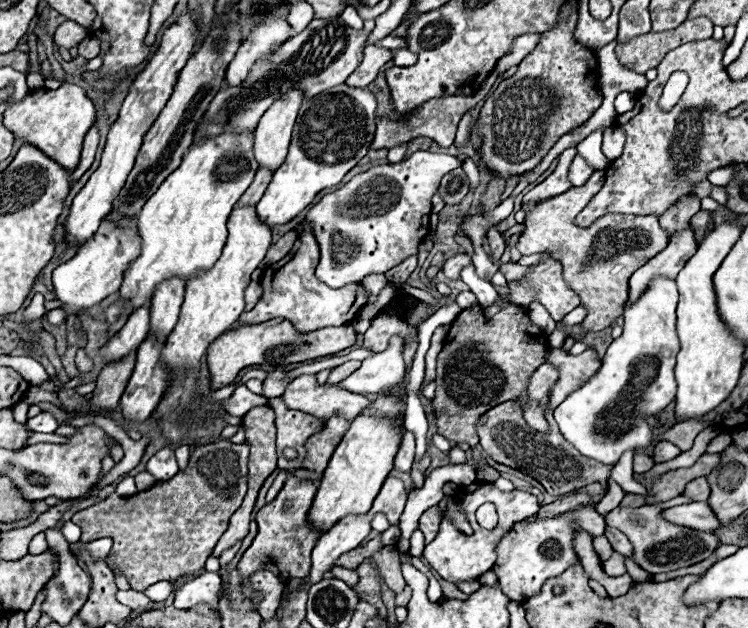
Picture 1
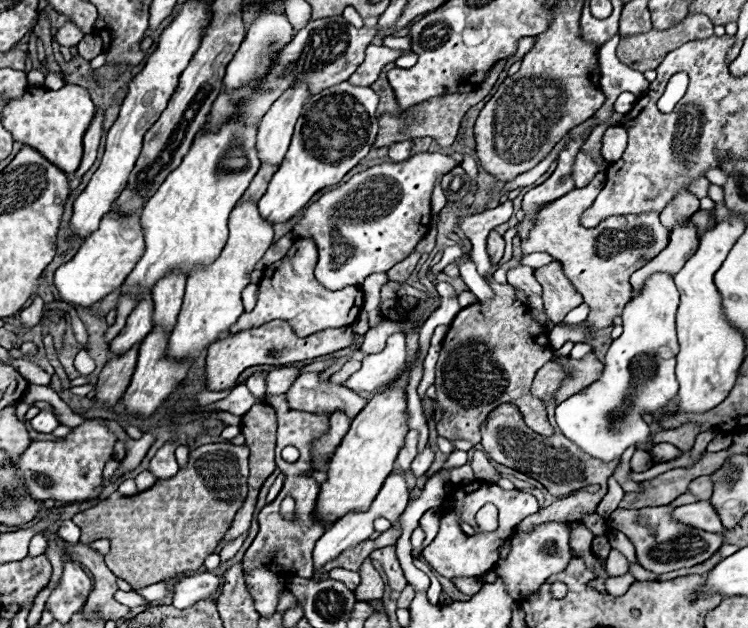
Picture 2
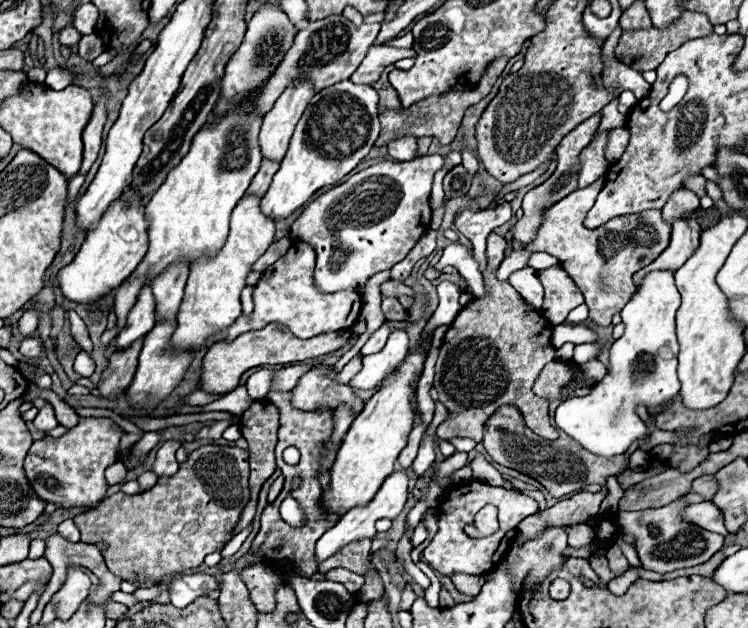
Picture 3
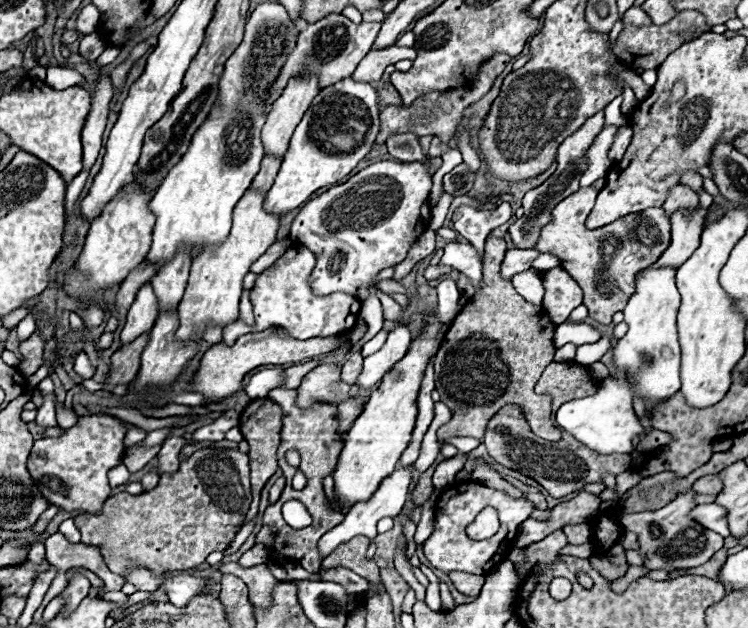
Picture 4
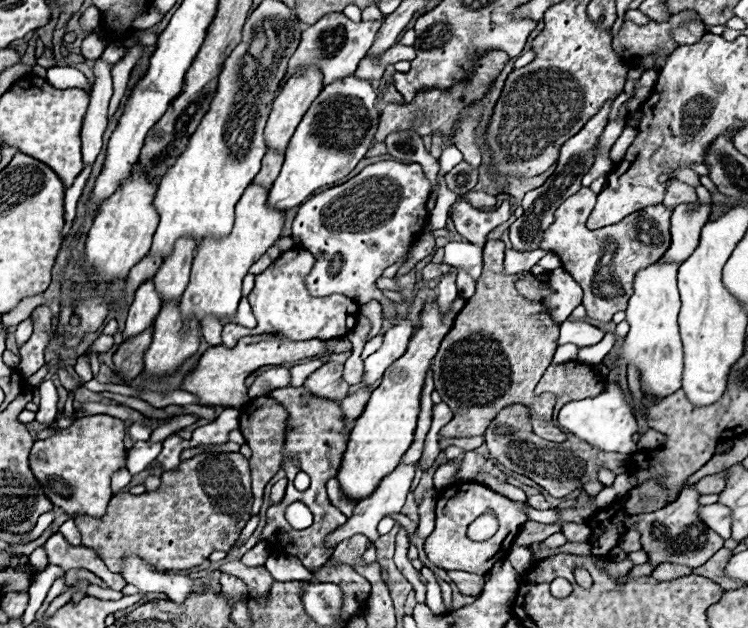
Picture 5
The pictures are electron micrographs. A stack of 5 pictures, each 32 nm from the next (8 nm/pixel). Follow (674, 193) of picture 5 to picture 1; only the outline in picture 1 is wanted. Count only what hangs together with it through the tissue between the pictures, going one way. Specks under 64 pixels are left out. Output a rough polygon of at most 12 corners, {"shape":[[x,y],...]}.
{"shape":[[684,198],[660,218],[668,236],[690,228],[698,198]]}

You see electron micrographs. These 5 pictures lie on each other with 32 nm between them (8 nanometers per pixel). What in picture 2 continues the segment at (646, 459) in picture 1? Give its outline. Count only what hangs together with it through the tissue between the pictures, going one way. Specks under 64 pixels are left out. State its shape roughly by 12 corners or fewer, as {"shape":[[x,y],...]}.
{"shape":[[637,449],[631,458],[631,469],[647,471],[653,465],[651,454]]}

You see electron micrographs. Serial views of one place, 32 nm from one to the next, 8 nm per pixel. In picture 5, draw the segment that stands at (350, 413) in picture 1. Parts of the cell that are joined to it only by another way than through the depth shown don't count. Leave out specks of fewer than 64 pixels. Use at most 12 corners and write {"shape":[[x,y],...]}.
{"shape":[[326,362],[304,380],[310,396],[340,402],[350,384],[340,362]]}

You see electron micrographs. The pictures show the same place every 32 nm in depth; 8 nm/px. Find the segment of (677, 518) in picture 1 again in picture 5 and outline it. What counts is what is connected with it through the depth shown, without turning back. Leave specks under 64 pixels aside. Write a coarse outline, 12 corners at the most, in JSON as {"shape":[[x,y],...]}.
{"shape":[[722,504],[698,508],[698,518],[730,538],[730,510]]}

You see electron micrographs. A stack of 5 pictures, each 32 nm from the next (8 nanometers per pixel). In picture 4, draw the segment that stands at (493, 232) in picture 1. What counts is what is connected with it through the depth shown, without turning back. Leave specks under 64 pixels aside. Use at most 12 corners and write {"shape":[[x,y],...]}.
{"shape":[[504,238],[486,240],[482,292],[436,354],[438,428],[482,440],[518,404],[550,442],[554,324],[500,278]]}

